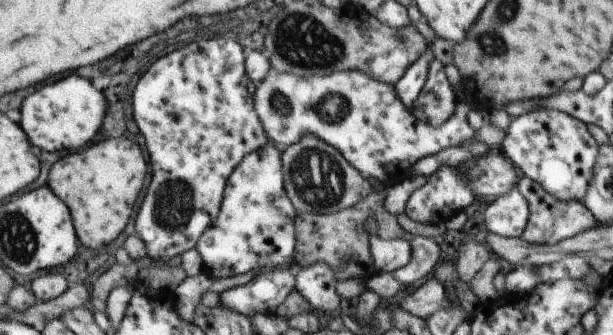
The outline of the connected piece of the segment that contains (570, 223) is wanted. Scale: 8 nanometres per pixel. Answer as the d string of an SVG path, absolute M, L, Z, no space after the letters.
M523 175L519 176L516 188L527 201L529 217L527 217L521 238L530 244L553 245L558 241L576 236L577 233L593 229L597 225L596 219L583 202L561 201L560 198L555 198L548 193L543 186Z

